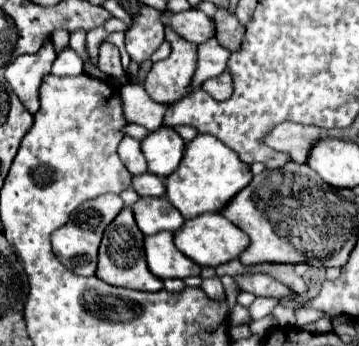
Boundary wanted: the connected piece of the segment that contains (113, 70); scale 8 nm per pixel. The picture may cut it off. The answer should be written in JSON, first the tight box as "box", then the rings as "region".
{"box":[98,43,124,77],"region":[[[104,43],[100,47],[100,55],[98,55],[98,67],[100,71],[106,75],[106,77],[124,77],[124,69],[120,65],[120,51],[110,45],[110,43]]]}

